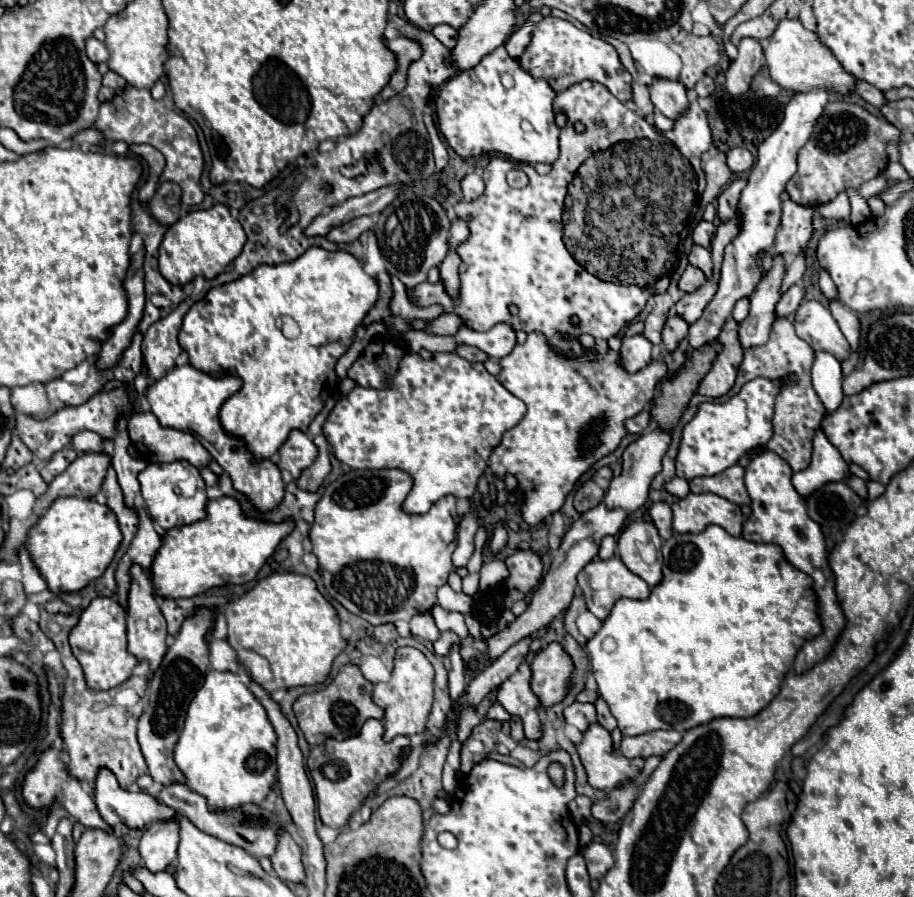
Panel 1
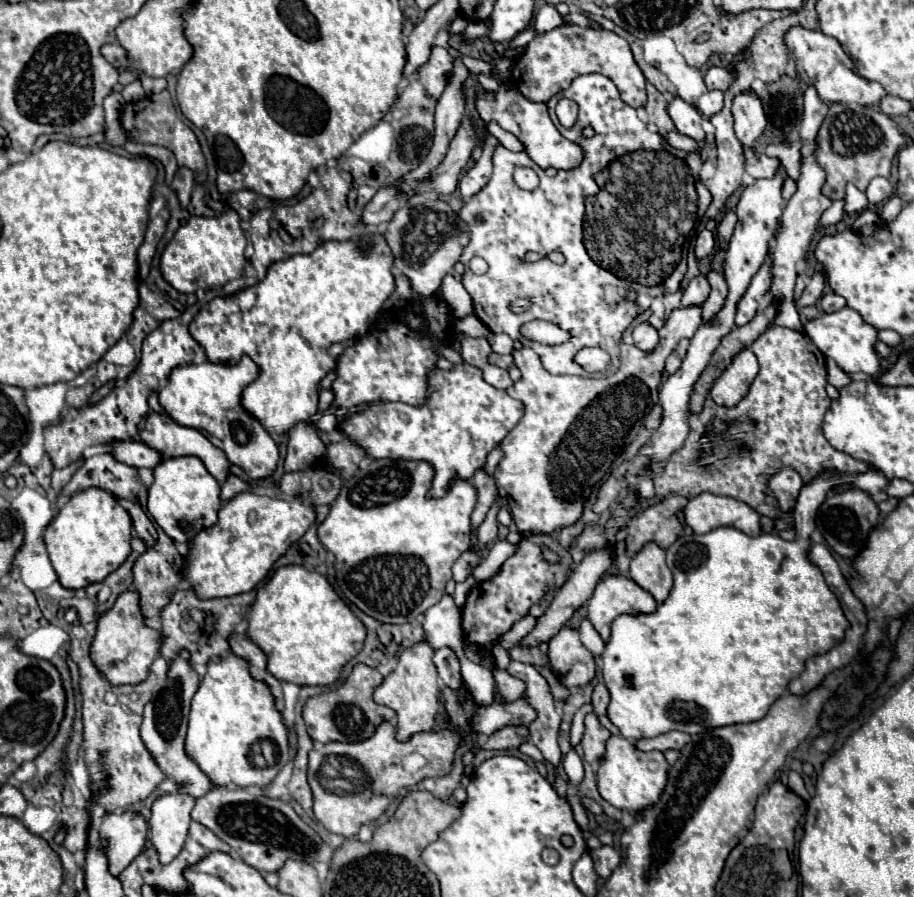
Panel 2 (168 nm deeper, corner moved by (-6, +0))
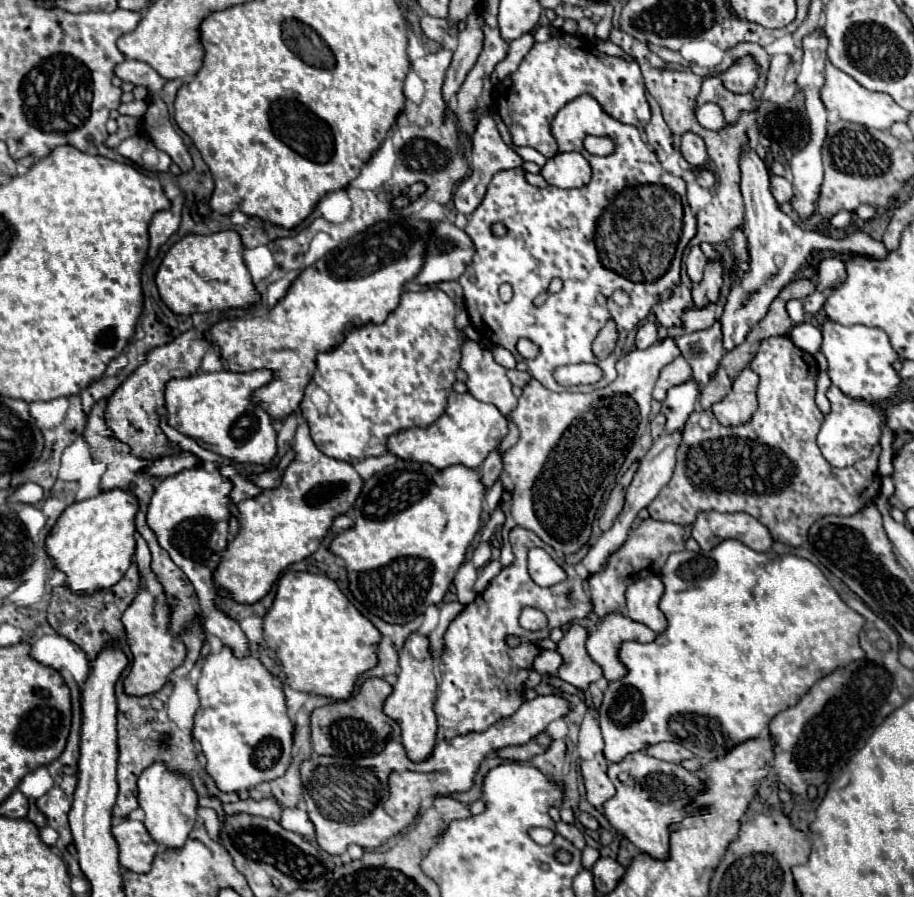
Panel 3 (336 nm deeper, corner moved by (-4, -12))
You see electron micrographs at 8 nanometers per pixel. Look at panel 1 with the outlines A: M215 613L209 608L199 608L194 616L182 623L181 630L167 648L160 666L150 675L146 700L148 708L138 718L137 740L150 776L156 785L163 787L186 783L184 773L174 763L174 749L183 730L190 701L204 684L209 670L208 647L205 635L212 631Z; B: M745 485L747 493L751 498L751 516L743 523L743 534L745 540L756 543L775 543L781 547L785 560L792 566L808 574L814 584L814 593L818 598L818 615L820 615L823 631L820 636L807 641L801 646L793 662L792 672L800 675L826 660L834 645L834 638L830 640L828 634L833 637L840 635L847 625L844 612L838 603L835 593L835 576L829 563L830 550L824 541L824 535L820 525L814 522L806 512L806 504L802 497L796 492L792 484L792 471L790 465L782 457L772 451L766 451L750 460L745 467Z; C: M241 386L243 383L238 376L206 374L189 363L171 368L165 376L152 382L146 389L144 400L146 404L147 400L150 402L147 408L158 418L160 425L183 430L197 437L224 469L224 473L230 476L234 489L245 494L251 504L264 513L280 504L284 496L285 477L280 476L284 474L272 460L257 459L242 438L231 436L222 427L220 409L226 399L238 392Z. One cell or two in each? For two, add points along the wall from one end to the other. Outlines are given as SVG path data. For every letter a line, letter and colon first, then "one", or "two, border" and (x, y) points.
A: one
B: one
C: one

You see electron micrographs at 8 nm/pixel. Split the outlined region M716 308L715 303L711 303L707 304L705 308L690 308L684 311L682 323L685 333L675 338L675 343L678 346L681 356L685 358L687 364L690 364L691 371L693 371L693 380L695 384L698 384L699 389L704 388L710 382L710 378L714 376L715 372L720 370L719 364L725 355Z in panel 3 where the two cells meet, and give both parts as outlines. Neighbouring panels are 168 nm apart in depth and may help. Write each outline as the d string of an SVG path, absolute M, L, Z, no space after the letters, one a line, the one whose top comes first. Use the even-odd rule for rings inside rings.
M711 303L707 304L705 308L690 308L684 311L682 323L685 333L699 332L712 327L714 322L719 321L716 308L715 303Z
M719 321L706 330L683 333L675 338L681 356L690 364L692 377L699 389L704 388L719 369L725 355Z

